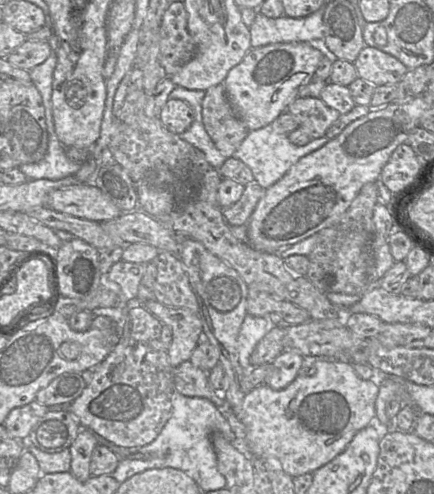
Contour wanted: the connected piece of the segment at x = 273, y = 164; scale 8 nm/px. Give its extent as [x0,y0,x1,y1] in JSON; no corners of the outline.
[232,119,329,189]

